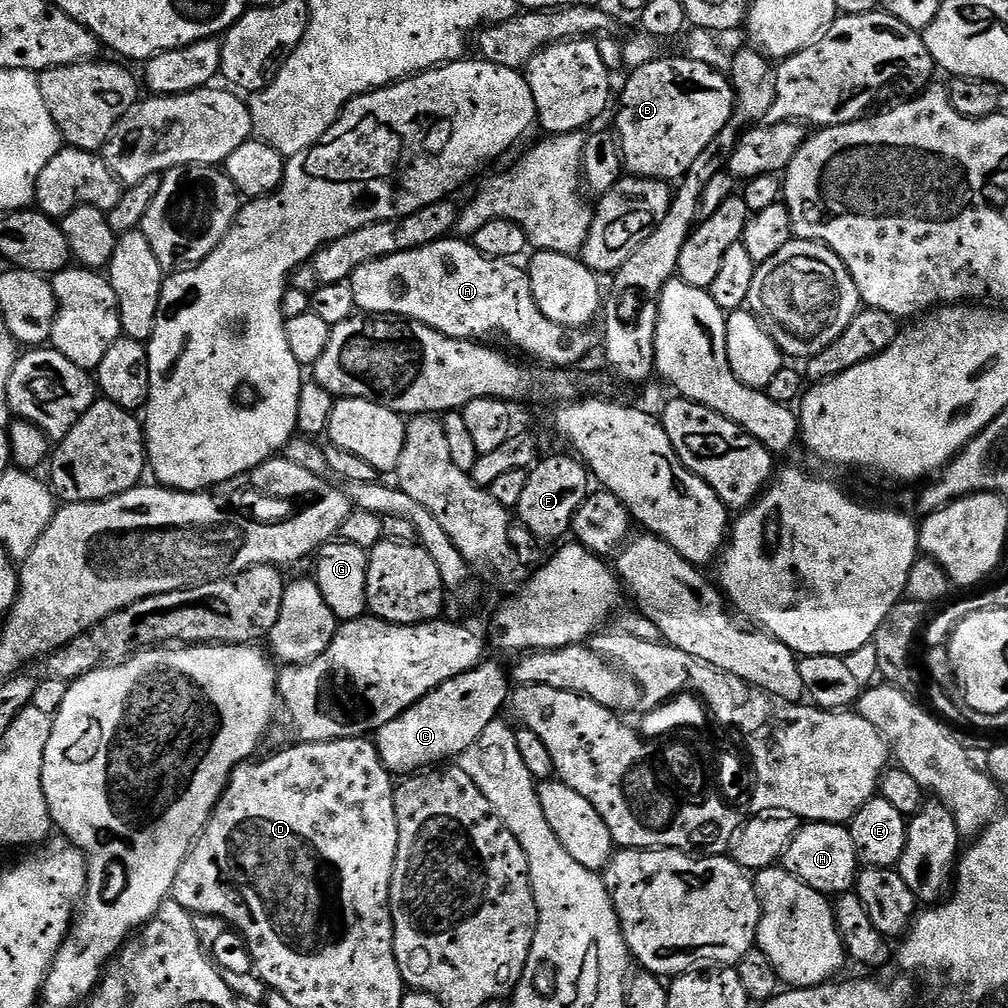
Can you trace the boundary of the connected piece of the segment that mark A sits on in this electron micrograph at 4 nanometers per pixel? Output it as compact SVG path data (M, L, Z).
M445 238L358 266L350 283L361 313L414 320L455 340L484 342L487 336L505 336L514 347L545 360L545 365L575 365L580 344L572 337L573 329L550 322L538 310L528 273L518 265L483 256L467 239Z

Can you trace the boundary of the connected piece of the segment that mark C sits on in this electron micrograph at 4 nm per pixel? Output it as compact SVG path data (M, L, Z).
M482 662L468 672L450 678L433 692L412 704L398 718L386 722L375 733L380 761L397 777L404 778L433 766L443 765L451 756L463 757L479 744L482 734L501 715L500 707L510 700L510 676L496 664Z

